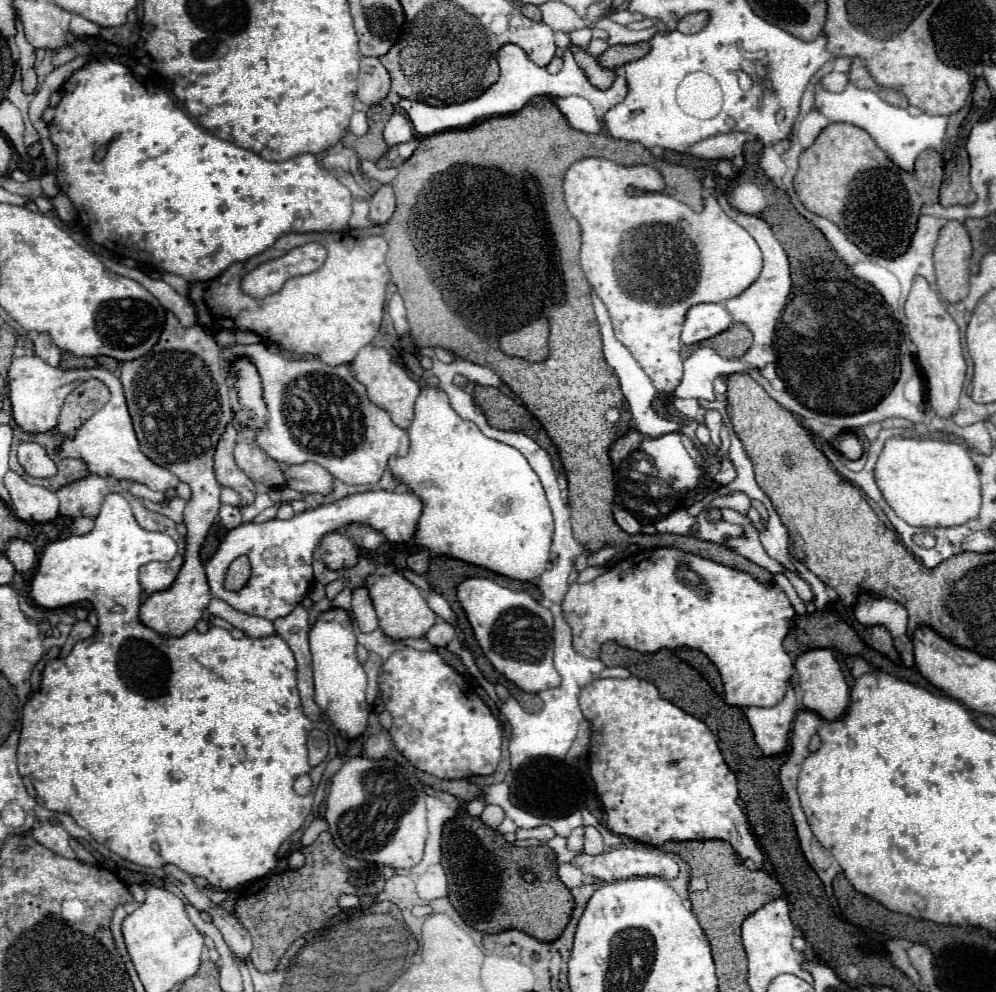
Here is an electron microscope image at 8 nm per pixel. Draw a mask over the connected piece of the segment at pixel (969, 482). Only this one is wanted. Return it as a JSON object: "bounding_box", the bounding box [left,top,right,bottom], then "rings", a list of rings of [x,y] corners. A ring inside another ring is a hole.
{"bounding_box":[875,437,979,527],"rings":[[[891,437],[875,463],[875,483],[889,507],[913,527],[957,527],[979,517],[979,473],[969,451],[959,443]]]}

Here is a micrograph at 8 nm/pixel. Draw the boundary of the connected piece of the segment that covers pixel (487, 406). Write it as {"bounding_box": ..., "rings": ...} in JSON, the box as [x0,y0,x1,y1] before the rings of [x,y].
{"bounding_box":[473,385,557,461],"rings":[[[475,385],[473,399],[483,409],[491,427],[503,429],[503,431],[527,433],[531,439],[543,445],[543,449],[547,449],[549,455],[557,461],[557,449],[547,437],[547,433],[543,431],[543,427],[539,425],[539,421],[513,397],[505,395],[501,389],[495,389],[495,387]]]}

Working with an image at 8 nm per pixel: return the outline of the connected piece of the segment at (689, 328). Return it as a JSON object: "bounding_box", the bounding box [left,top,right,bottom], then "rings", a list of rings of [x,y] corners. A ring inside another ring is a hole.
{"bounding_box":[683,303,733,341],"rings":[[[699,303],[687,311],[683,325],[683,341],[703,341],[709,335],[705,325],[719,325],[721,333],[733,325],[733,319],[723,303]]]}

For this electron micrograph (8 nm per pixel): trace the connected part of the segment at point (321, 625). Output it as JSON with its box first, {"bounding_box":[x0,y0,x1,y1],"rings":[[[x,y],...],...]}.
{"bounding_box":[309,607,369,739],"rings":[[[331,607],[319,613],[309,631],[309,645],[311,645],[311,655],[313,655],[315,703],[339,729],[341,737],[357,739],[365,731],[369,705],[365,701],[367,675],[357,659],[357,639],[355,639],[349,613],[339,607]]]}

